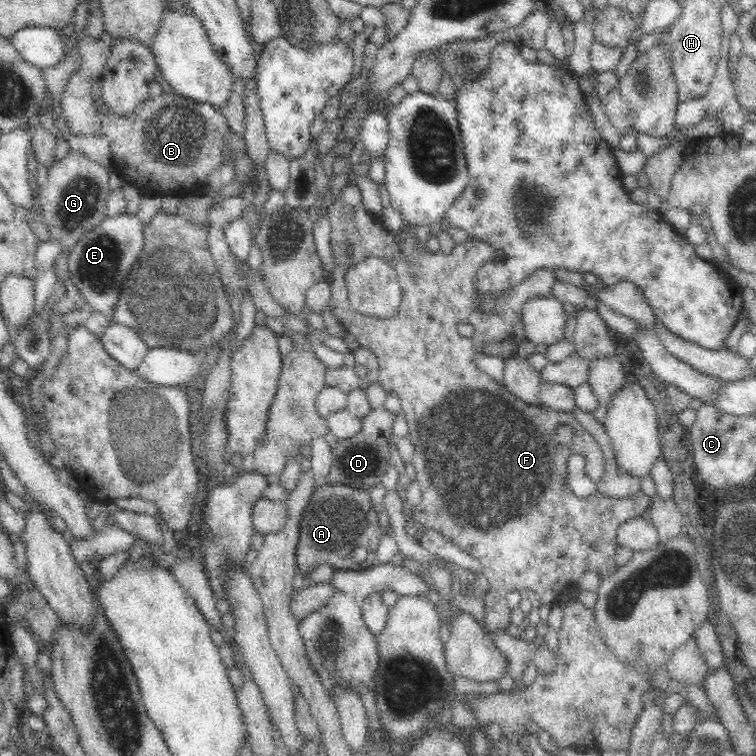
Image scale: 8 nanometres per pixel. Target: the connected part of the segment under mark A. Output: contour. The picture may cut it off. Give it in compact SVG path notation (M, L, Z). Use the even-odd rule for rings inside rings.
M328 484L315 490L302 511L299 520L300 536L296 546L296 566L305 575L314 572L320 564L331 563L339 570L362 571L376 565L376 552L384 530L372 506L368 490ZM356 548L366 548L368 556L363 562L354 558Z

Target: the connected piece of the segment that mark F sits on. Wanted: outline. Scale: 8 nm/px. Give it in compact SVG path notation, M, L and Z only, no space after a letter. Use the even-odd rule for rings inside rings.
M343 185L338 187L335 198L336 204L348 204L348 207L354 209L353 218L349 224L343 226L331 226L330 235L330 248L334 257L334 268L333 268L333 280L330 284L331 288L331 299L329 300L330 312L334 315L334 318L344 326L347 332L352 334L356 338L360 347L366 347L370 349L376 356L379 366L378 382L382 387L390 394L396 393L401 401L401 409L405 415L406 421L409 427L409 438L412 442L414 449L413 466L415 468L415 481L418 482L422 493L421 501L418 506L413 510L413 518L416 518L416 522L421 528L434 530L440 533L448 542L451 542L454 546L458 547L460 551L476 558L483 566L482 574L487 577L490 584L489 591L484 592L484 627L492 632L505 632L506 627L510 620L511 609L508 607L506 596L510 592L527 592L533 590L536 594L537 600L544 606L552 606L556 600L556 596L566 590L566 588L572 586L572 584L578 582L579 578L590 571L598 571L602 578L606 578L616 572L619 567L616 565L615 552L620 546L617 542L617 530L627 521L634 516L640 516L650 504L650 497L644 494L641 490L636 495L628 498L608 498L607 496L592 496L588 498L578 498L568 486L568 468L567 463L572 454L582 454L586 458L586 473L591 480L598 482L601 476L604 474L604 452L598 447L598 443L590 437L590 434L586 433L582 429L582 425L576 421L574 412L556 412L550 411L548 408L541 407L538 404L528 405L526 402L519 400L514 394L510 393L510 390L506 389L503 383L498 383L492 379L489 374L486 374L483 370L480 370L474 364L474 355L477 355L479 348L483 347L486 343L492 341L501 341L502 339L513 339L514 324L521 319L522 307L526 304L527 300L538 298L538 297L552 297L552 288L554 288L554 282L556 282L555 271L536 271L532 276L529 276L527 280L522 283L517 290L508 290L506 293L500 294L499 298L495 300L495 311L488 313L488 311L480 311L478 309L478 299L476 299L476 274L480 268L484 267L489 260L495 255L495 250L487 243L481 240L470 239L464 243L456 244L452 252L449 255L440 253L430 253L425 249L425 245L420 243L415 236L407 232L400 232L400 234L392 234L388 232L378 221L376 215L366 210L362 203L362 195L358 185ZM399 239L402 239L402 246L398 245ZM371 257L381 258L385 260L392 268L394 268L397 274L397 279L401 284L401 301L398 306L398 310L394 316L390 318L370 318L364 316L359 312L356 312L350 304L349 297L347 296L347 286L343 279L346 269L354 266L357 262ZM462 322L467 322L470 326L473 326L473 332L470 337L460 335L458 332L458 326ZM571 425L574 431L575 438L577 441L571 445L565 447L559 441L553 438L555 429L557 426Z

